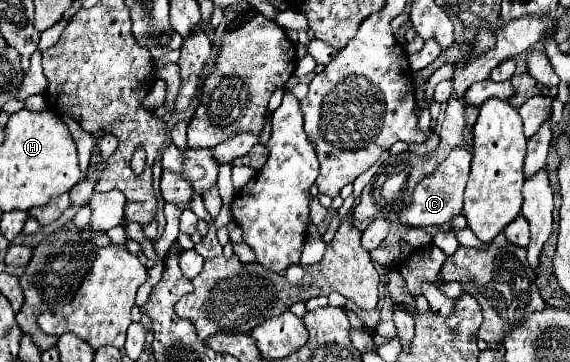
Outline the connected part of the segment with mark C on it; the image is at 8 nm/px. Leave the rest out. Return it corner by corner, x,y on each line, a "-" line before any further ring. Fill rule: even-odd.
454,147
450,155
436,167
434,173
426,175
414,189
412,201
398,211
398,221
410,227
430,227
430,225
446,225
454,215
462,211
462,193
468,181
472,153
464,147

